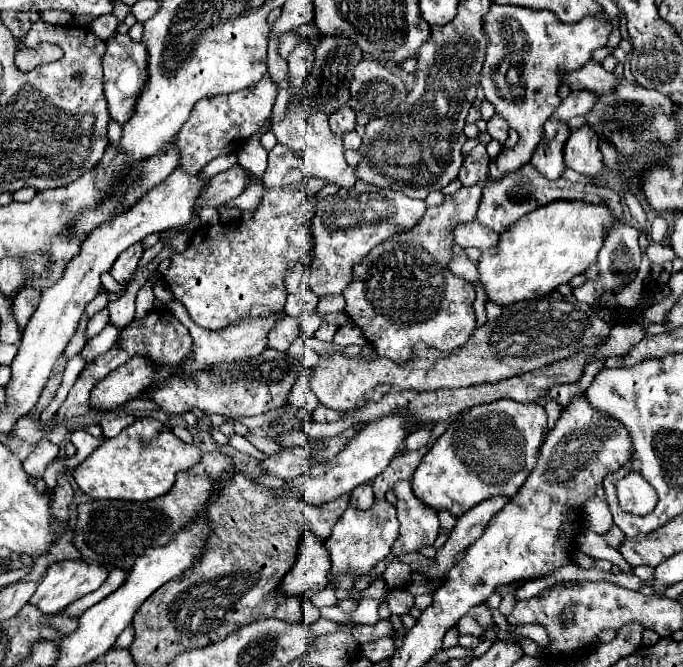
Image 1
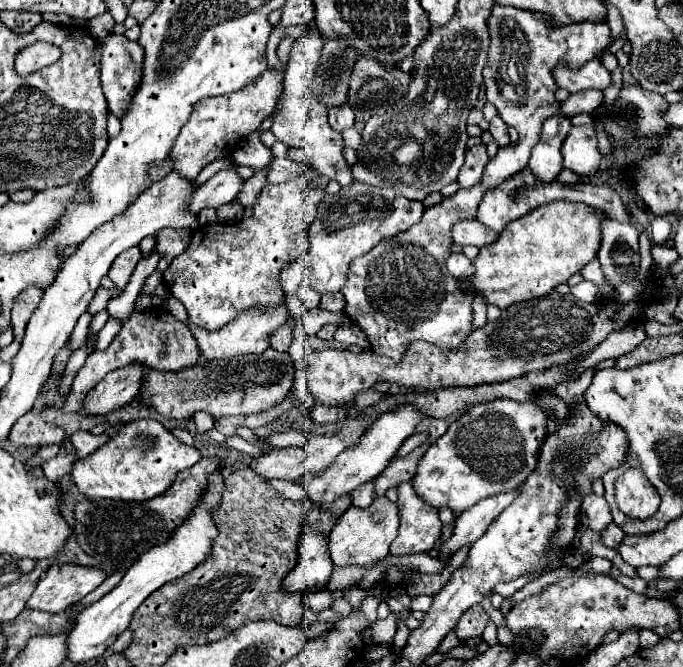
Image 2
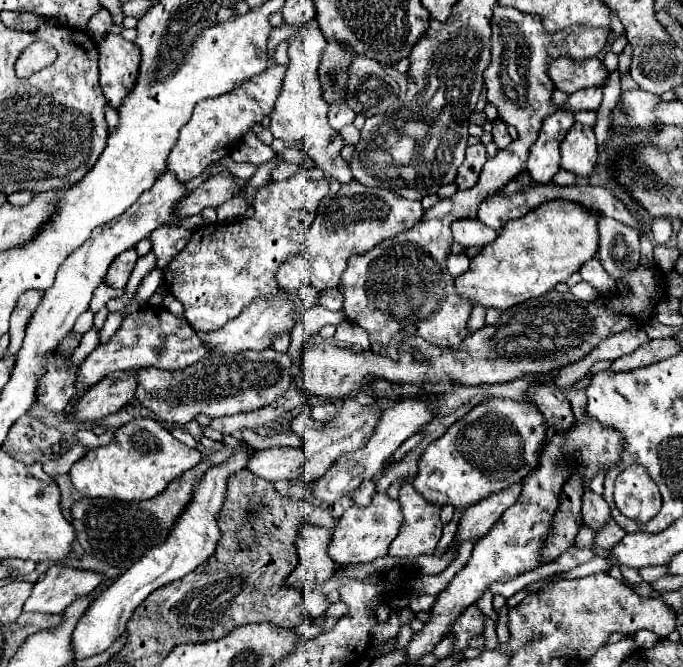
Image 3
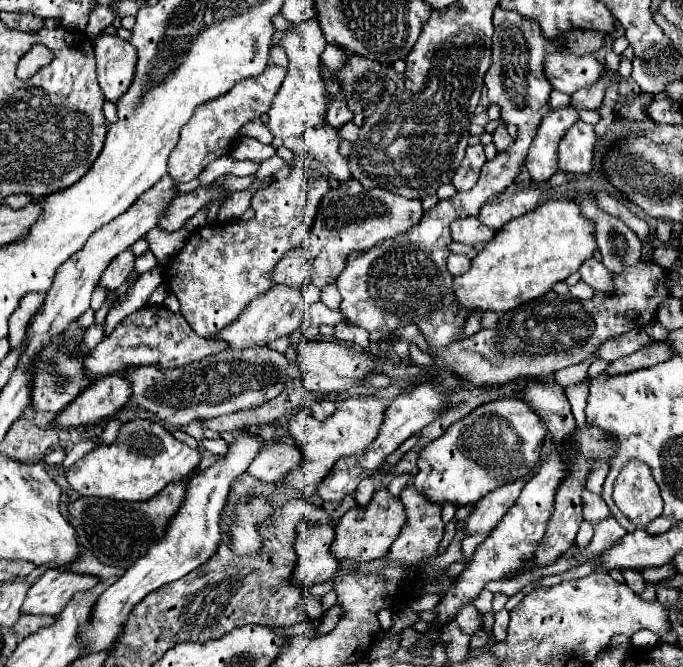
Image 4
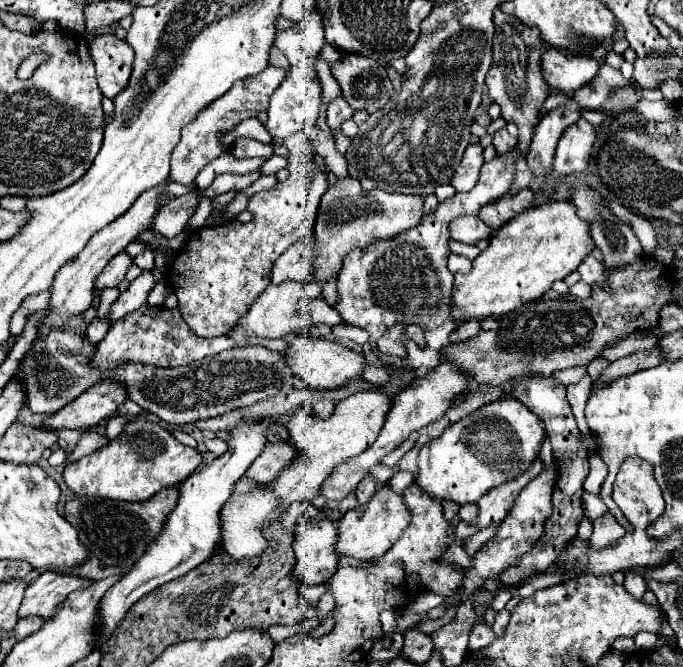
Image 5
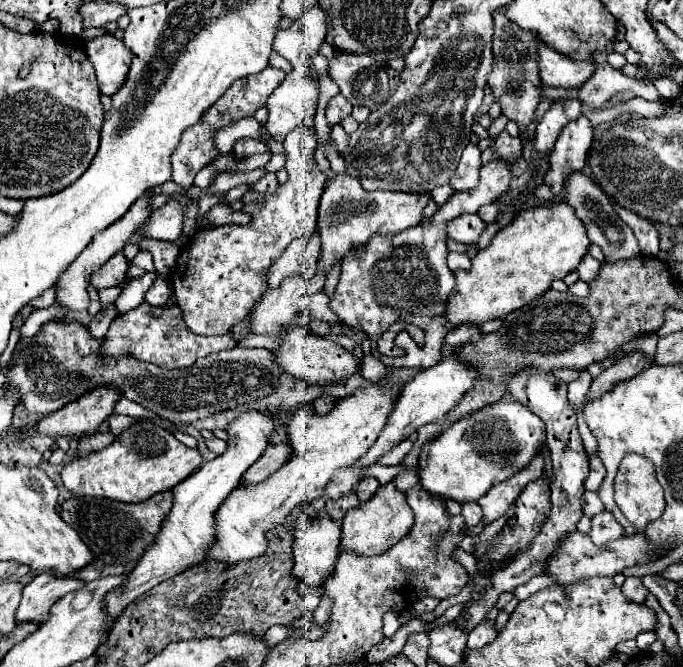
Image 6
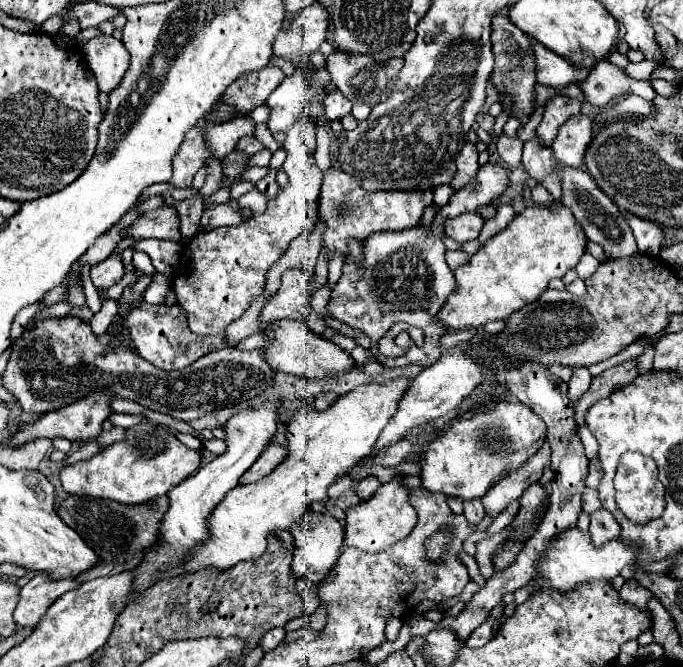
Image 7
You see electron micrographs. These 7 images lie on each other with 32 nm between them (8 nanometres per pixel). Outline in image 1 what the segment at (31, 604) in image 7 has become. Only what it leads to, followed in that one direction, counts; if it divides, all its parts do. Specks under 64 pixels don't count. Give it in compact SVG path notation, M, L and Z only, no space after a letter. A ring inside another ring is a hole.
M72 560L56 562L48 568L28 604L40 608L46 614L56 614L68 604L100 588L106 578L108 570L100 564Z

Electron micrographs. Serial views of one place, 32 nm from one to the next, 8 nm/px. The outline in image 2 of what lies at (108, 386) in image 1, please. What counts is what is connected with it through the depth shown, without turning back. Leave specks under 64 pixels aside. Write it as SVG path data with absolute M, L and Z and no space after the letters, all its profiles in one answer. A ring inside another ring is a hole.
M134 364L120 368L116 372L110 372L88 392L84 398L84 412L86 416L106 416L126 404L130 404L138 390L140 390L140 380L142 380L144 368Z

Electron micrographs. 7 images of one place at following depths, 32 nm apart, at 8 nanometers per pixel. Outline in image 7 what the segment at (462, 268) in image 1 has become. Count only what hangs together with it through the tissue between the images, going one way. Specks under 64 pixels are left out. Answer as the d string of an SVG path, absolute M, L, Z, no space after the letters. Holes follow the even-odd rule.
M448 250L446 252L446 262L448 262L448 266L452 268L452 270L456 270L458 266L464 266L466 262L468 262L468 254L466 252L462 252L462 250Z

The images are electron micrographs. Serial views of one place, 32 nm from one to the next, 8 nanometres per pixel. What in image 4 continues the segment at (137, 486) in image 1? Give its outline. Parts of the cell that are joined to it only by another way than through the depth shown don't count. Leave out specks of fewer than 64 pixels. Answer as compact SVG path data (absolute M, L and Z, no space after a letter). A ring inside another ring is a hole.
M132 420L122 424L118 438L108 446L98 446L66 470L68 484L80 496L112 500L150 500L164 486L182 480L200 464L200 452L178 442L164 426L152 420Z

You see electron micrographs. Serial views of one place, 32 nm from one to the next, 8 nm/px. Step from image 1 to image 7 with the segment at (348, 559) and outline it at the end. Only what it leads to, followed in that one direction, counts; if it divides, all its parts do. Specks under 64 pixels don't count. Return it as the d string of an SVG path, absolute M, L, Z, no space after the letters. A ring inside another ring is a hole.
M400 474L394 476L390 482L382 484L370 500L348 508L346 538L344 538L346 546L354 546L354 548L360 548L366 552L380 552L380 550L390 548L392 544L404 540L412 532L412 528L418 522L418 514L416 514L414 506L410 504L410 490L402 484L402 478L404 476L400 476Z

